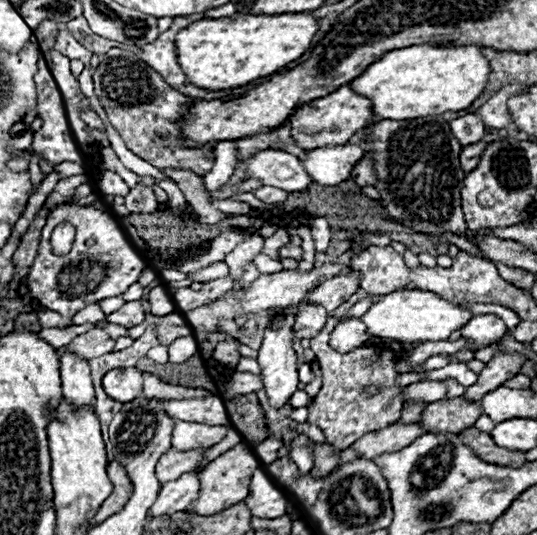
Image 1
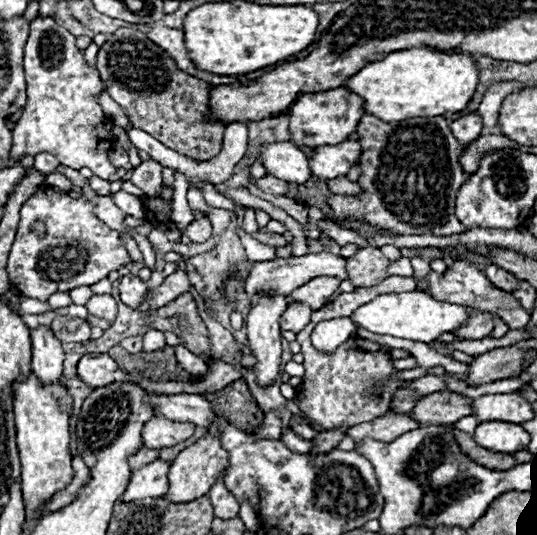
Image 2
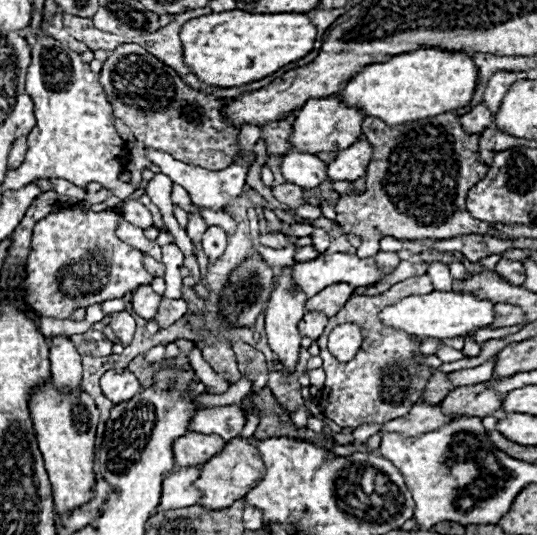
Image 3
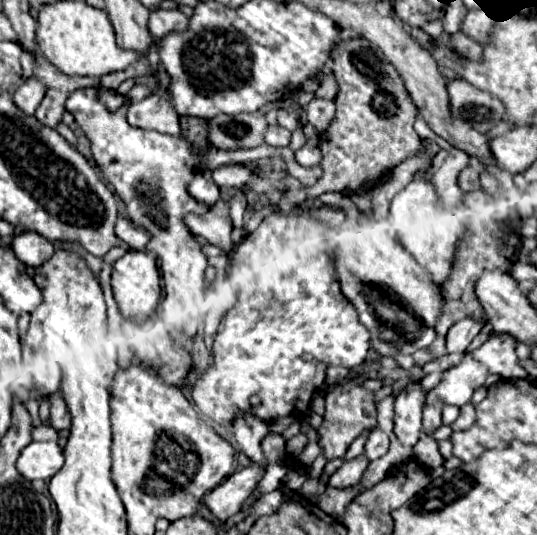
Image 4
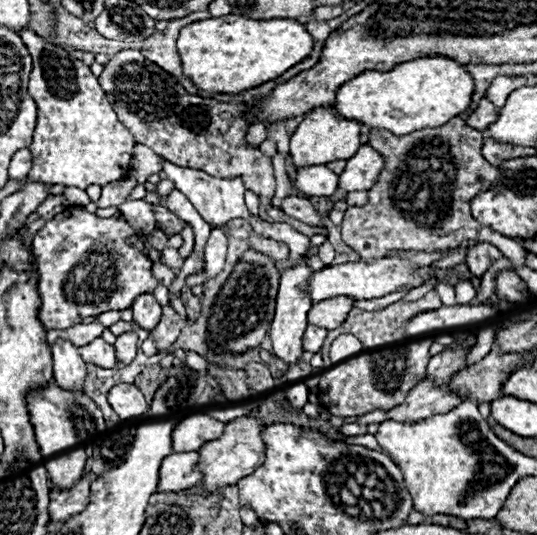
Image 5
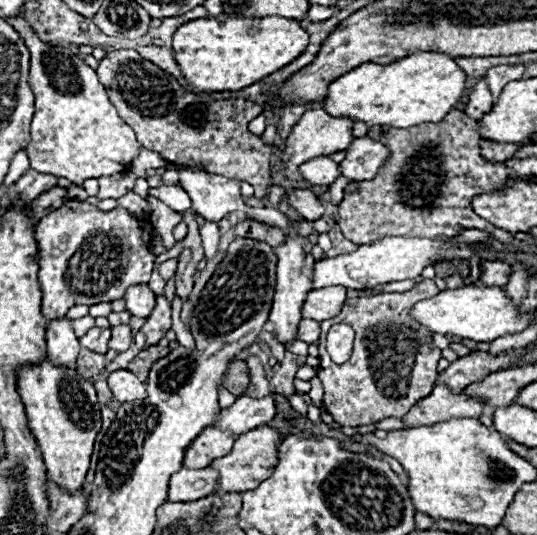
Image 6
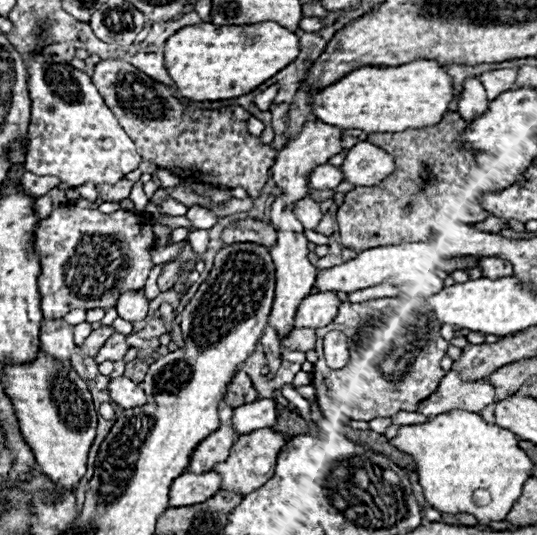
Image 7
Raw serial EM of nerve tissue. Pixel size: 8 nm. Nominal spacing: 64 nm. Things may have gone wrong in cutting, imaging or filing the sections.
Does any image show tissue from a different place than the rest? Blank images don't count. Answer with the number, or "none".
4

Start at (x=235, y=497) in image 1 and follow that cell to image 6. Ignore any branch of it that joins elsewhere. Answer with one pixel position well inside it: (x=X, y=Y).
(x=255, y=454)

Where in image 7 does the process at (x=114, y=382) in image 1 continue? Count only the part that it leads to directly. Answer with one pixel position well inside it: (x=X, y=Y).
(x=127, y=395)

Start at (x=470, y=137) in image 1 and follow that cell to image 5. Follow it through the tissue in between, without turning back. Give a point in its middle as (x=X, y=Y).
(x=486, y=114)

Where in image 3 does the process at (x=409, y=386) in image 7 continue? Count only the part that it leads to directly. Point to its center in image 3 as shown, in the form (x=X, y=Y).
(x=386, y=379)

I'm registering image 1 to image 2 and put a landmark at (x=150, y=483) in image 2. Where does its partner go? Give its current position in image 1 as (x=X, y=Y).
(x=184, y=493)

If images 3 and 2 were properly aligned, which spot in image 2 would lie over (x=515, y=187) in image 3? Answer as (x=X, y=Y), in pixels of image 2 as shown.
(x=504, y=194)

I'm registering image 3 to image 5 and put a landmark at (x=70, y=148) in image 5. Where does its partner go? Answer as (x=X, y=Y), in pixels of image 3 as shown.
(x=68, y=143)

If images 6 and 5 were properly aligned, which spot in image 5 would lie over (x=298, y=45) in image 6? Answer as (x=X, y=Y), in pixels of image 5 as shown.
(x=300, y=49)

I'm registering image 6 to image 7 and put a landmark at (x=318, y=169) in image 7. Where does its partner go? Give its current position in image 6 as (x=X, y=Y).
(x=322, y=163)

